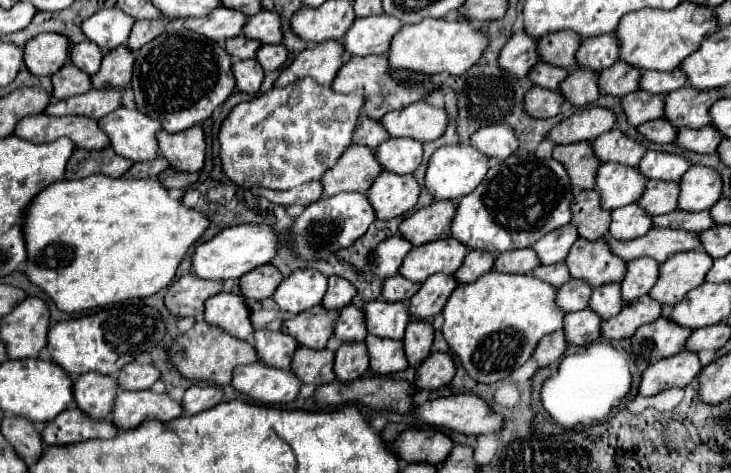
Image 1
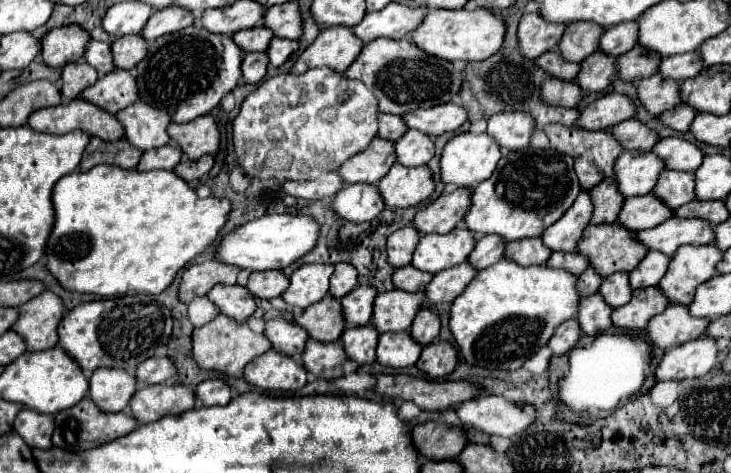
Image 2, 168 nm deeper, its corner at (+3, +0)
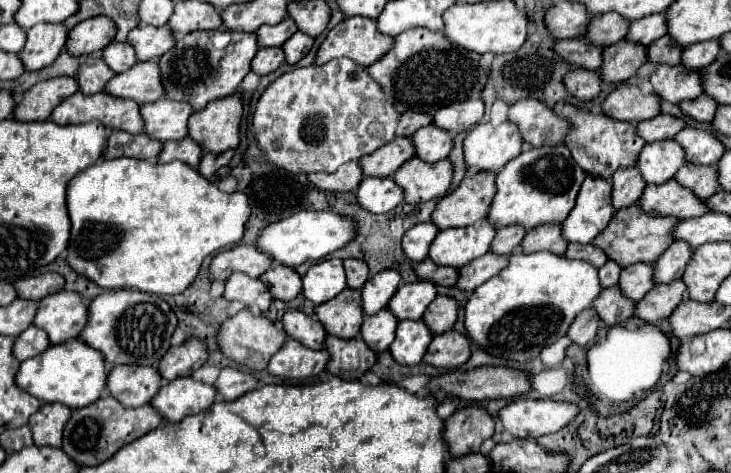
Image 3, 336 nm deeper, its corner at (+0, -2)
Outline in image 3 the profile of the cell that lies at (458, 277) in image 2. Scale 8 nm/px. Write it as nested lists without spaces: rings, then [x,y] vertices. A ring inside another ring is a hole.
[[[489,252],[489,254],[483,254],[481,258],[465,264],[461,268],[461,278],[459,278],[457,286],[461,290],[465,290],[465,292],[473,292],[477,286],[481,286],[483,282],[487,282],[495,274],[499,274],[509,264],[511,254],[513,252],[509,252],[509,254]]]

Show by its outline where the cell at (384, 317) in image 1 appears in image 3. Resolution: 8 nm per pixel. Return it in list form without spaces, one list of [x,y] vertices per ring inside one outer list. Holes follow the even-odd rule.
[[[417,280],[413,284],[401,284],[395,296],[391,298],[389,308],[395,310],[397,318],[401,320],[405,318],[419,320],[435,296],[437,296],[437,290],[433,282]]]

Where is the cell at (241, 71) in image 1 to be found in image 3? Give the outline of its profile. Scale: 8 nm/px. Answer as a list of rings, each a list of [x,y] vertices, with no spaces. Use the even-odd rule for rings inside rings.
[[[261,48],[257,52],[257,56],[253,58],[253,62],[251,62],[251,68],[259,76],[265,76],[265,74],[277,70],[283,62],[285,62],[283,48]]]

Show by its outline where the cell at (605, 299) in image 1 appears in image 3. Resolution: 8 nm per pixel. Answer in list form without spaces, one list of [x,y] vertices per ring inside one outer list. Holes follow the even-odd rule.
[[[641,262],[641,264],[633,264],[633,266],[623,268],[619,286],[621,286],[621,290],[625,290],[625,294],[629,294],[629,298],[639,302],[655,286],[651,264]]]

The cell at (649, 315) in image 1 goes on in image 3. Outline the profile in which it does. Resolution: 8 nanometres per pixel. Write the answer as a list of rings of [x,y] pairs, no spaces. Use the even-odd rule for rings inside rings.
[[[677,280],[671,284],[657,284],[643,300],[637,302],[637,318],[647,324],[655,324],[663,318],[669,318],[677,304],[683,300],[687,286]]]

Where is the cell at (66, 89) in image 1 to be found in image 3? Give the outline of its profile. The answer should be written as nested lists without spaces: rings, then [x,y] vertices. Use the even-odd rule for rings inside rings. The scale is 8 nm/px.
[[[101,54],[87,56],[77,72],[79,90],[85,94],[97,94],[105,88],[105,84],[115,76],[115,72],[103,62]]]

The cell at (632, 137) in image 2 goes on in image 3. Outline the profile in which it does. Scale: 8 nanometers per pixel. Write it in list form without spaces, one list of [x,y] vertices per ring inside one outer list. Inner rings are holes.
[[[659,114],[651,120],[643,120],[641,124],[637,124],[639,134],[647,140],[647,142],[657,142],[657,140],[667,140],[673,138],[677,132],[681,132],[685,126],[683,118],[677,116],[669,116],[669,114]]]

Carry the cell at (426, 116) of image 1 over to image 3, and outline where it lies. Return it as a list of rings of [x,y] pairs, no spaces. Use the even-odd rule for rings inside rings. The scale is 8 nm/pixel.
[[[465,100],[465,102],[455,102],[449,106],[443,106],[433,114],[433,124],[441,126],[443,130],[449,130],[453,136],[469,130],[471,126],[479,124],[483,118],[483,100]]]

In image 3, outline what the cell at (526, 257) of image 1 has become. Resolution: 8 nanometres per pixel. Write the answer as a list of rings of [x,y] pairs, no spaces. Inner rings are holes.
[[[541,224],[527,232],[527,236],[521,242],[523,252],[539,252],[549,250],[553,254],[563,256],[567,250],[567,240],[561,234],[561,224]]]

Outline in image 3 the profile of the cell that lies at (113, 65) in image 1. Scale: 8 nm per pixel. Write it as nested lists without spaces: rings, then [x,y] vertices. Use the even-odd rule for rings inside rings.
[[[137,26],[129,32],[127,42],[135,48],[139,60],[159,60],[161,54],[175,46],[175,34],[167,26]]]

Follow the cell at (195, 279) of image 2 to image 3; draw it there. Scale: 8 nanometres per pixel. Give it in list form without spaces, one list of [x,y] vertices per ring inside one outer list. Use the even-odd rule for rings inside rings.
[[[239,244],[231,250],[219,252],[211,262],[211,280],[227,280],[233,272],[245,272],[253,278],[259,278],[269,270],[273,258],[263,252],[257,244]]]

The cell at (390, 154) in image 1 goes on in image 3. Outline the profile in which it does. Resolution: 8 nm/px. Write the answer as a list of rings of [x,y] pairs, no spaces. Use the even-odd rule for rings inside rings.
[[[433,124],[417,130],[417,134],[411,136],[417,148],[417,156],[421,156],[421,160],[425,162],[437,162],[449,156],[451,148],[453,148],[453,136],[443,130],[437,128]]]

